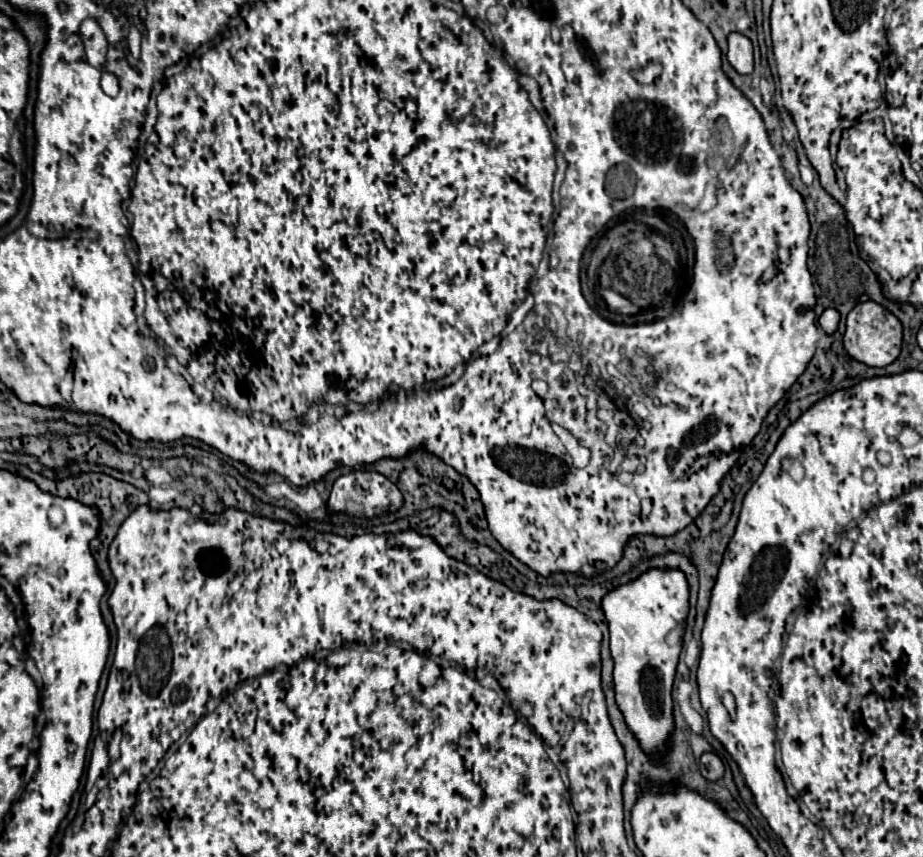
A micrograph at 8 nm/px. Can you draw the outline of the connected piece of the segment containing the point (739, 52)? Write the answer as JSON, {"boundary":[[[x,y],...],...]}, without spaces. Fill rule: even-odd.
{"boundary":[[[731,32],[727,58],[739,74],[751,74],[753,72],[753,44],[751,44],[751,40],[739,32]]]}

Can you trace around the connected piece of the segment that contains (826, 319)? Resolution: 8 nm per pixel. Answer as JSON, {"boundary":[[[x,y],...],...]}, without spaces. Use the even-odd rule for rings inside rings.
{"boundary":[[[827,310],[827,312],[823,312],[823,316],[819,318],[819,324],[821,324],[821,328],[823,328],[827,334],[835,332],[835,330],[837,330],[837,324],[839,324],[839,314],[837,314],[835,310]]]}

